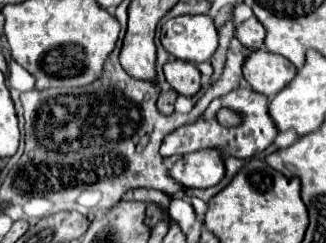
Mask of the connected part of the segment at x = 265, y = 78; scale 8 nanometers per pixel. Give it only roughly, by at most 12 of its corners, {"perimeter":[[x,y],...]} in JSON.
{"perimeter":[[268,50],[242,70],[250,88],[276,96],[296,76],[294,64]]}

